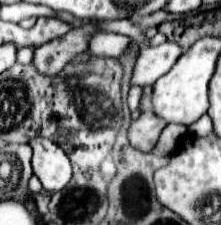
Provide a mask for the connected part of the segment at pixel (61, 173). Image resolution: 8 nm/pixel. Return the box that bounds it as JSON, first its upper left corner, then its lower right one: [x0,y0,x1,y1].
[29,136,71,192]

